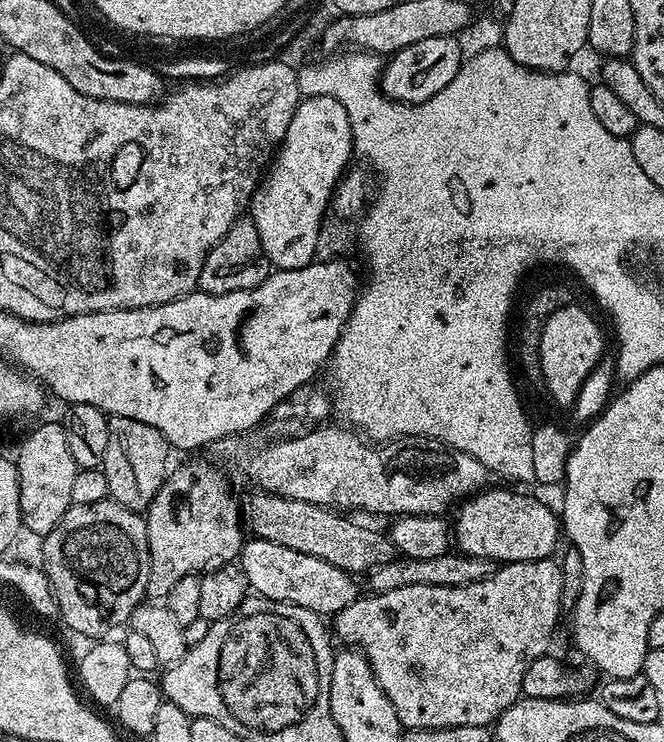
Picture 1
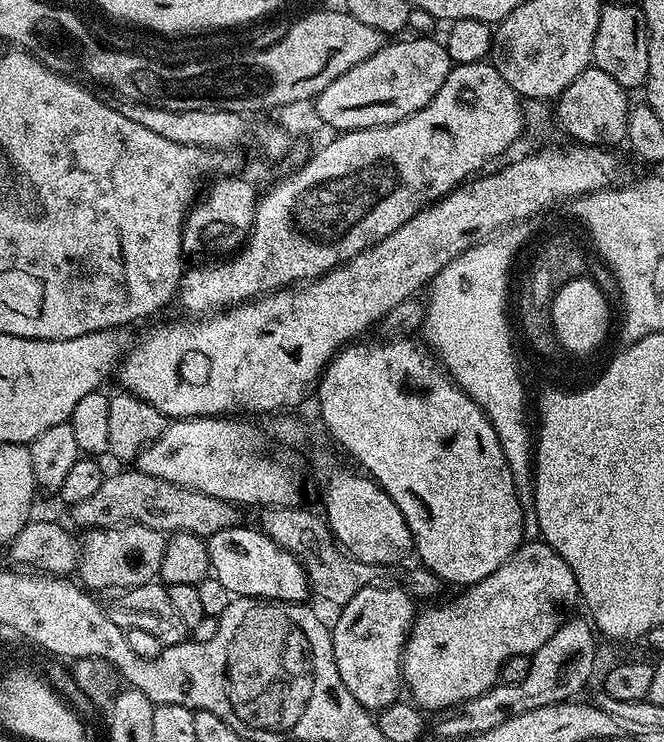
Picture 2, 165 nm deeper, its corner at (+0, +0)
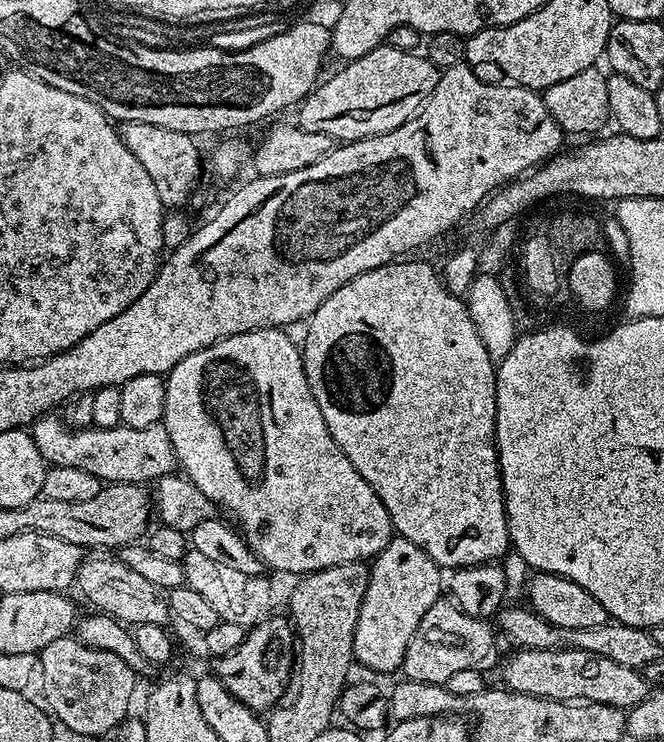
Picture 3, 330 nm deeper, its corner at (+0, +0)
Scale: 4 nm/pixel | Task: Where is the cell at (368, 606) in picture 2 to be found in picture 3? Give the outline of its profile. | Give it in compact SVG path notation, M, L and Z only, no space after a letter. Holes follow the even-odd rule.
M403 538L393 539L392 543L381 550L379 556L371 561L368 573L368 585L366 586L366 598L362 598L362 610L358 610L358 626L354 630L354 646L352 655L355 663L372 672L397 672L404 666L406 658L406 646L410 646L410 638L414 638L414 630L418 630L418 622L434 606L434 602L441 599L440 575L442 569L435 564L414 542Z

